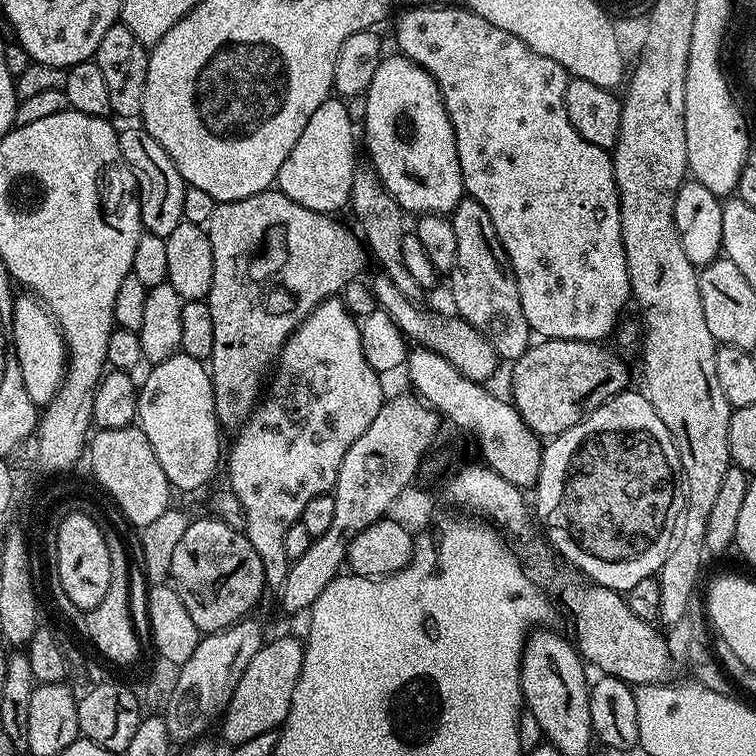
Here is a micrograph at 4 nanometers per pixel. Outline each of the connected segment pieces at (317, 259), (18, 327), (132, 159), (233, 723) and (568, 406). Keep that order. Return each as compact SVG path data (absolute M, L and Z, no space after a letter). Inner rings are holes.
M269 190L259 192L250 198L241 200L225 200L217 203L214 214L208 219L206 231L210 238L210 250L214 254L214 278L210 282L210 290L206 297L206 303L210 310L210 318L214 318L214 350L210 357L210 371L212 373L212 389L214 390L214 406L216 407L216 420L220 423L221 429L238 430L248 421L248 416L256 409L256 405L262 396L262 389L273 371L274 365L280 351L284 348L284 343L290 338L292 331L308 317L312 311L324 300L329 300L331 296L343 293L343 288L359 274L364 268L364 256L366 258L366 248L361 237L355 231L343 228L331 215L314 210L306 210L306 206L298 206L286 194L279 190Z
M20 295L15 297L12 305L12 347L16 349L26 394L30 394L30 398L37 406L47 406L64 380L66 367L64 336L47 308L35 296Z
M128 126L119 133L120 153L129 166L129 169L138 177L142 185L140 202L140 222L143 231L153 232L159 236L168 237L174 226L182 223L182 198L186 187L184 179L178 174L174 162L170 162L170 154L150 138L143 126ZM136 127L136 128L132 128Z
M280 636L277 640L269 639L250 658L250 666L246 666L246 674L238 678L238 686L234 686L234 694L230 698L227 708L222 713L222 724L224 720L224 740L228 746L245 744L250 738L258 738L258 734L275 732L283 725L294 698L294 686L298 686L298 674L302 670L304 661L304 646L298 639L292 636Z
M545 340L533 343L514 361L512 368L511 403L515 404L518 414L530 426L535 436L551 438L570 430L578 422L582 422L588 413L602 406L610 398L614 398L629 387L628 368L620 356L615 356L603 343L590 340Z

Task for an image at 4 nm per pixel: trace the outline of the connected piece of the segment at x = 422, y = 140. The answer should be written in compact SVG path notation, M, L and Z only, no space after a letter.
M403 54L385 55L381 60L378 70L374 74L374 82L370 82L368 91L364 93L362 97L362 103L364 103L364 136L362 132L362 144L368 147L367 158L370 161L370 165L377 172L378 178L384 185L385 190L397 201L400 207L405 213L416 212L415 214L448 214L452 209L456 207L456 203L462 199L465 199L466 193L464 190L464 179L462 178L462 170L460 169L460 163L458 162L458 150L456 149L456 135L452 129L452 123L450 118L446 114L446 106L444 100L440 96L438 86L434 82L434 78L428 73L423 66L414 63L409 60L407 56Z

